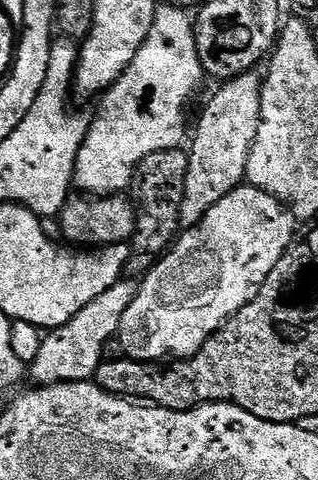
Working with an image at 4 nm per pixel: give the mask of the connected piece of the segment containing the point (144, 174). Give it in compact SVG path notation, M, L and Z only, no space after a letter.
M181 147L159 150L150 154L135 167L128 195L134 202L136 230L132 241L130 261L126 272L142 278L170 251L180 235L180 206L184 198L184 182L188 182L189 155Z

